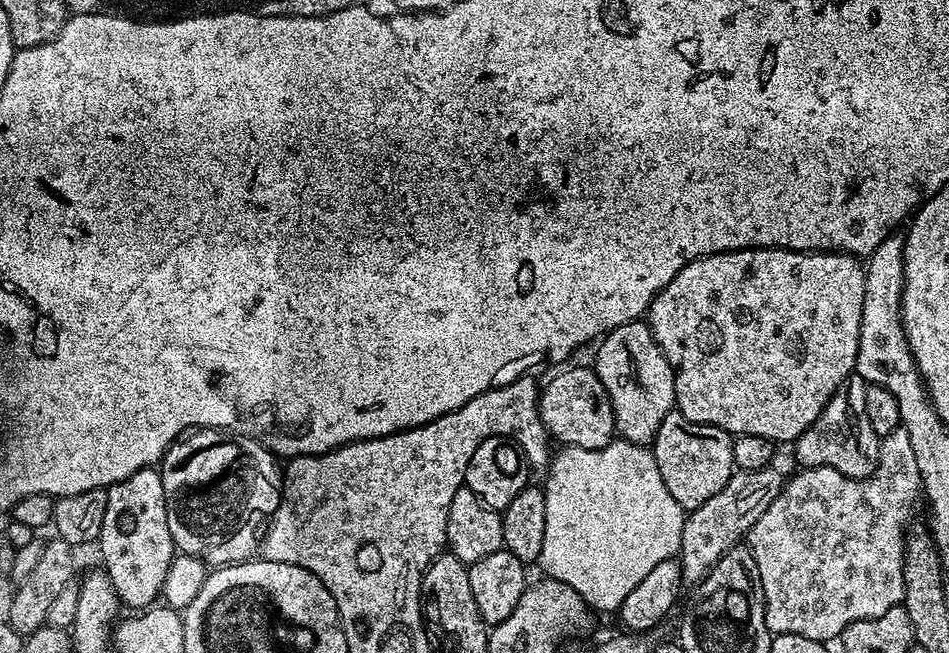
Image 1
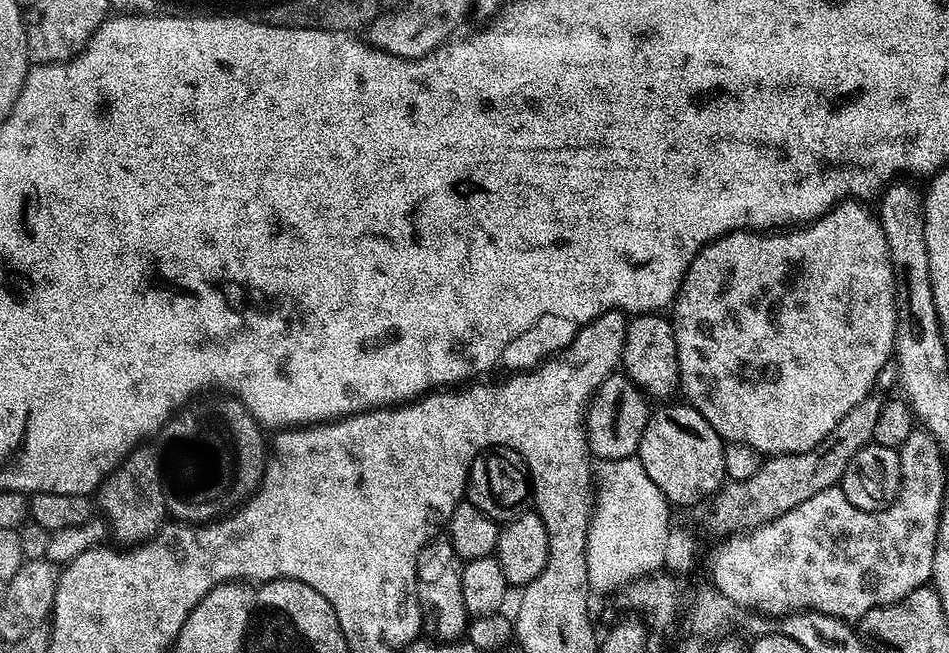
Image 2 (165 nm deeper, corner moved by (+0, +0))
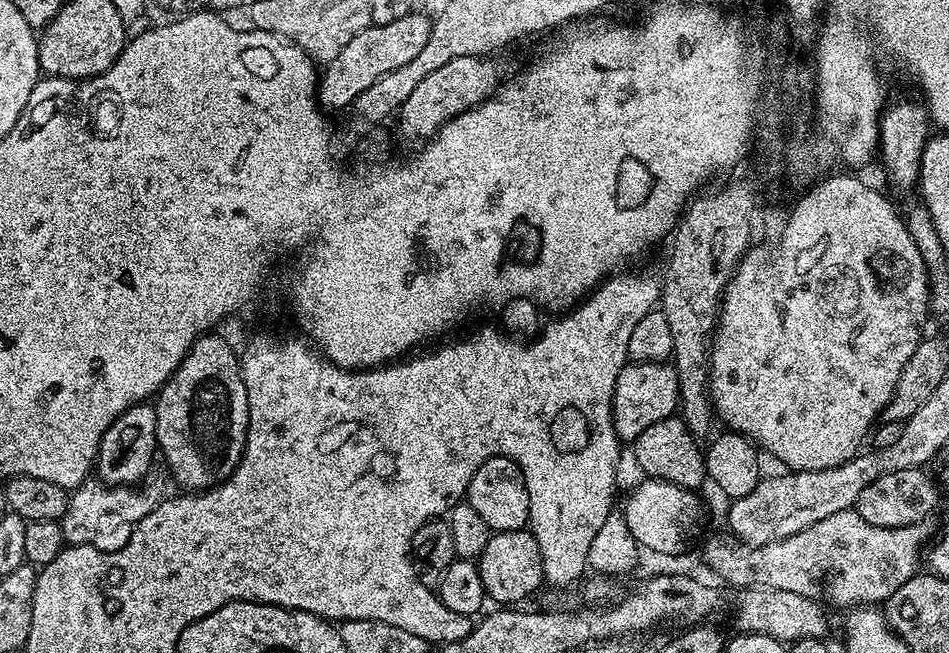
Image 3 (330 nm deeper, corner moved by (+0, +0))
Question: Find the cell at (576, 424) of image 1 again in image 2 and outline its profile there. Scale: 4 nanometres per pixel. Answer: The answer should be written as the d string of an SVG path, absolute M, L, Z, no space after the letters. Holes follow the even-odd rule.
M623 374L608 376L598 385L586 408L588 451L595 459L597 456L597 461L621 460L639 453L642 430L646 430L650 415L647 402L645 395Z

